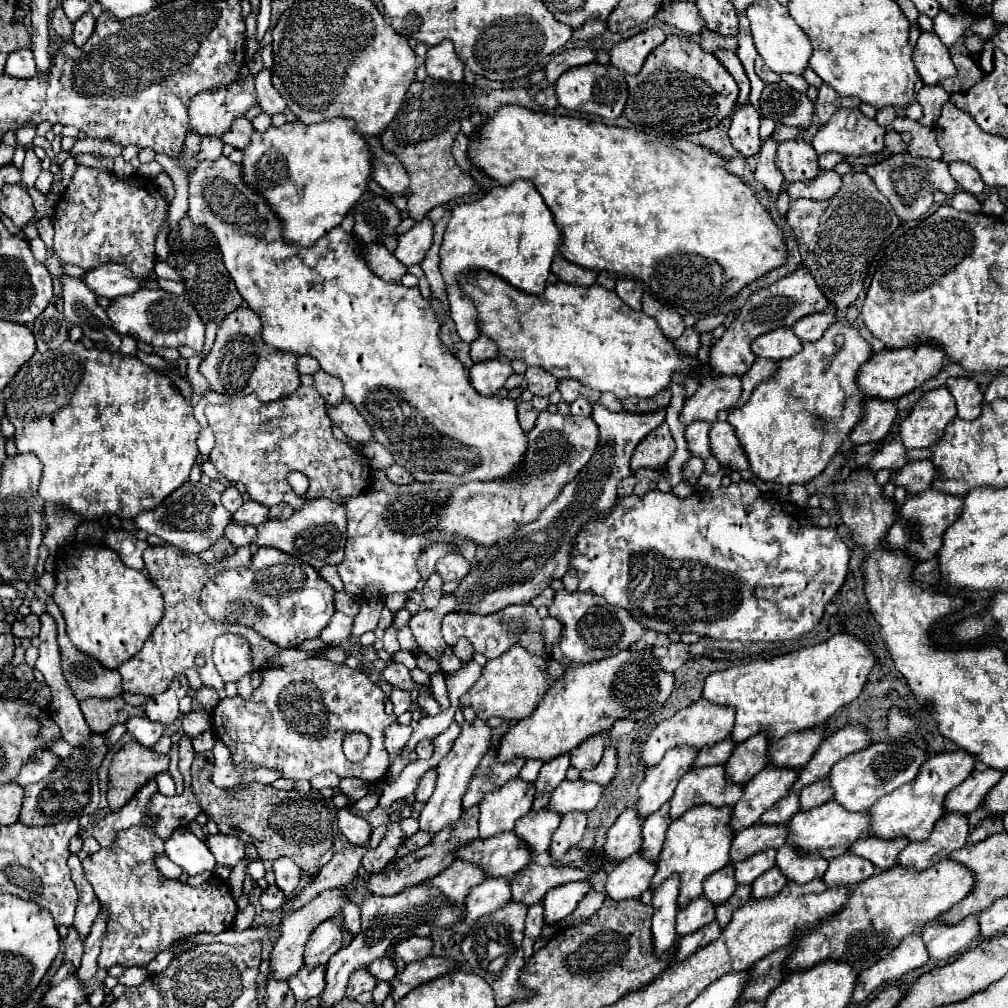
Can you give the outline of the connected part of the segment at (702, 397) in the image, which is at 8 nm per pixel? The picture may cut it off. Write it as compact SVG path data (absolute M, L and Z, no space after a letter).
M703 375L699 389L691 395L681 411L683 423L691 421L709 421L713 423L721 409L731 409L739 403L741 397L741 379L743 375Z

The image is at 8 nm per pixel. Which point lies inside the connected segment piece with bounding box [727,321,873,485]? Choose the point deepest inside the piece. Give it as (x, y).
(794, 422)

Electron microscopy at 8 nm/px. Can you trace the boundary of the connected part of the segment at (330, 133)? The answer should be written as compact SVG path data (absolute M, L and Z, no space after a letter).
M331 119L319 125L305 125L301 121L285 123L283 127L269 127L265 133L255 133L251 145L243 151L243 175L253 189L259 189L275 213L283 219L283 237L287 241L311 247L313 241L341 223L341 217L353 203L369 189L373 153L367 139L355 129L351 119Z

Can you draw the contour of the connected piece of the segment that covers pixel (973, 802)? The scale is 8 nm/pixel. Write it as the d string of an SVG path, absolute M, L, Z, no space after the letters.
M985 769L983 773L973 771L957 789L947 793L945 797L945 811L947 813L965 813L969 815L979 807L979 801L983 801L983 793L991 789L991 785L997 785L1003 773L995 773L995 769Z

